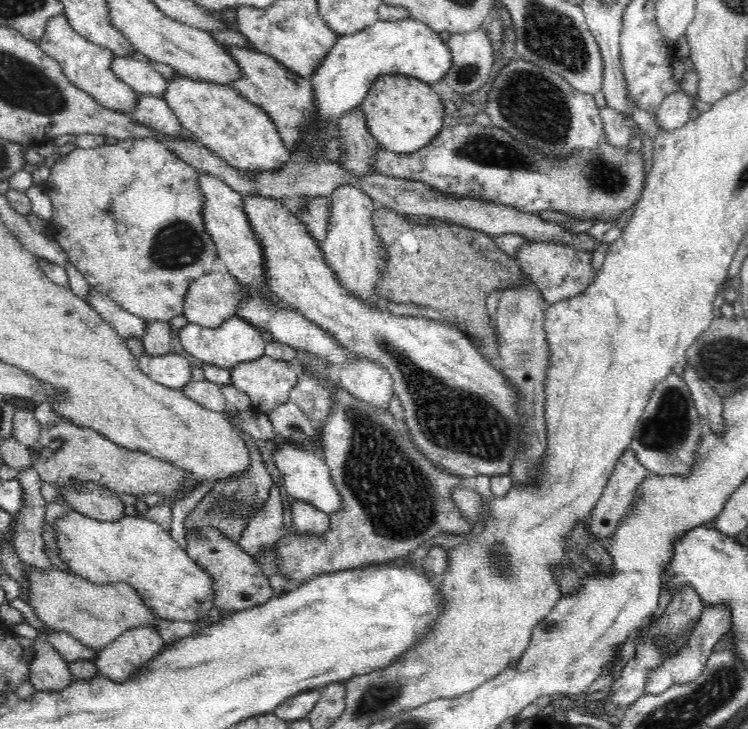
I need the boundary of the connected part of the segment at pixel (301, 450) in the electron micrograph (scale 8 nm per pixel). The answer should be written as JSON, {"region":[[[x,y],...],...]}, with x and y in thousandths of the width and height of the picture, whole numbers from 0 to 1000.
{"region":[[[370,602],[368,612],[365,631],[380,656],[384,676],[392,684],[410,689],[439,706],[447,705],[457,697],[457,679],[444,661],[441,641],[426,620],[409,617],[404,609],[382,605],[381,602]]]}

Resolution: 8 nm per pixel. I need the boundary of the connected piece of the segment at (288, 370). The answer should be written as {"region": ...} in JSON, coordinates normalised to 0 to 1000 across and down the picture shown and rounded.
{"region":[[[354,486],[338,495],[326,495],[313,501],[307,506],[309,525],[316,534],[334,545],[336,562],[340,567],[357,569],[386,550],[388,538],[397,527],[397,505],[396,497],[380,497]]]}

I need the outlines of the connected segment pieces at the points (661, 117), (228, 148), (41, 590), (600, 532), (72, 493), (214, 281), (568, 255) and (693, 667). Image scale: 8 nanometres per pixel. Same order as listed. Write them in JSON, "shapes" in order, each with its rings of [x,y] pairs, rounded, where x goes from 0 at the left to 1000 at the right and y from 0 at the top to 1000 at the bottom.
{"shapes":[[[[912,123],[896,129],[888,134],[888,140],[880,145],[877,152],[877,174],[888,180],[900,181],[921,170],[922,151],[925,151],[922,133]]],[[[237,102],[223,115],[219,134],[243,174],[257,181],[291,217],[322,236],[337,241],[340,236],[374,233],[392,218],[360,158],[326,136],[307,117],[273,112]]],[[[32,776],[32,783],[37,789],[41,811],[35,827],[45,835],[48,846],[59,859],[92,868],[123,893],[135,893],[163,870],[186,860],[203,860],[214,866],[215,849],[194,829],[179,805],[168,800],[126,801],[71,776],[64,782]]],[[[842,613],[837,615],[832,626],[826,630],[813,657],[811,665],[806,672],[805,680],[799,689],[797,689],[797,694],[794,694],[794,700],[791,700],[791,708],[783,715],[791,734],[797,734],[797,737],[802,737],[805,741],[813,741],[817,734],[821,733],[821,727],[826,724],[826,719],[832,716],[832,711],[838,708],[840,697],[856,664],[861,661],[861,656],[865,656],[868,650],[869,647],[865,642],[853,631],[848,616],[842,616]]],[[[100,657],[94,660],[94,667],[78,667],[75,671],[79,686],[91,689],[99,701],[134,716],[155,716],[166,711],[171,697],[158,676],[127,661],[100,664]]],[[[291,354],[286,361],[286,370],[281,376],[261,381],[254,390],[245,417],[245,431],[253,443],[271,449],[286,450],[294,447],[306,433],[317,432],[317,422],[328,396],[313,381],[305,366]]],[[[701,331],[689,355],[695,361],[698,376],[711,383],[733,420],[775,406],[791,390],[797,376],[791,365],[791,347],[769,344],[767,339],[749,333]]],[[[951,830],[947,835],[941,835],[934,853],[928,860],[928,867],[922,870],[920,879],[909,892],[909,897],[892,903],[889,908],[866,926],[864,936],[864,951],[882,952],[901,938],[914,938],[914,936],[925,936],[933,930],[933,926],[941,923],[948,901],[955,896],[955,886],[977,866],[979,841],[973,833],[968,830]]]]}

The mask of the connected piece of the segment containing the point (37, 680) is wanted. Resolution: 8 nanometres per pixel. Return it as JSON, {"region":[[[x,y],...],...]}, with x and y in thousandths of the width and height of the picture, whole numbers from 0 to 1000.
{"region":[[[51,870],[45,890],[48,898],[39,911],[39,916],[41,937],[47,947],[80,949],[80,947],[91,944],[96,936],[100,936],[94,923],[92,911],[70,889],[59,870]]]}

